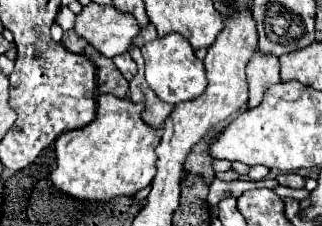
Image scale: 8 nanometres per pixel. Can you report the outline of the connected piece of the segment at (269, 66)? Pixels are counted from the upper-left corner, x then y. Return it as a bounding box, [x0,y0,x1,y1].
[246,51,280,107]

